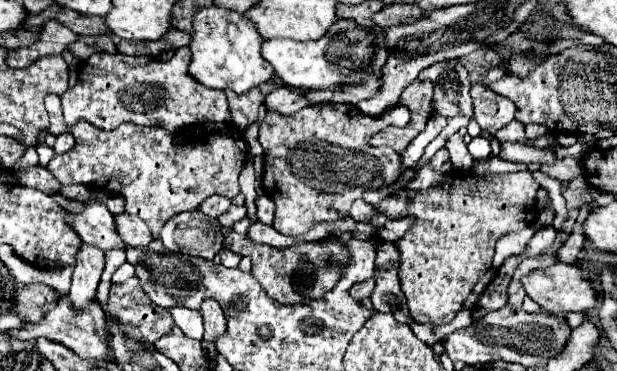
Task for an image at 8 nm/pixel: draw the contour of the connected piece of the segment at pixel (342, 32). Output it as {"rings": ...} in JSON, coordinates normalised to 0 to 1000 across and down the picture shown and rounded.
{"rings":[[[548,54],[519,108],[509,113],[480,113],[464,102],[428,108],[421,140],[464,232],[483,237],[489,248],[577,232],[596,205],[613,205],[619,173],[626,167],[626,129],[619,129],[619,75],[603,65],[603,54]]]}

